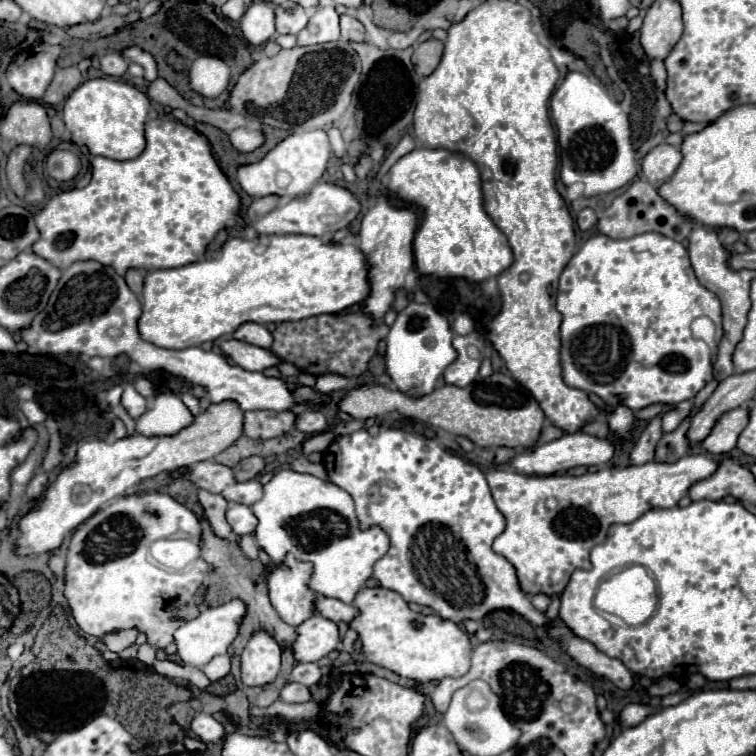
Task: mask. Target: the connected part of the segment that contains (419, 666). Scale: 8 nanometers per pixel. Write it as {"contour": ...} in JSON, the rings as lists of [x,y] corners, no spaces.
{"contour":[[[383,586],[361,588],[353,604],[361,614],[349,626],[359,634],[361,650],[369,662],[421,684],[439,682],[447,676],[459,678],[469,670],[471,638],[453,620],[443,620],[439,614],[423,616],[413,612],[399,592]]]}

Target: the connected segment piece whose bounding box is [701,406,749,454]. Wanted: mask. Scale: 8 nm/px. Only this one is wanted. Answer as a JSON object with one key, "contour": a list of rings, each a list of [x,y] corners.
{"contour":[[[739,406],[735,410],[729,410],[717,420],[713,432],[703,440],[701,446],[713,454],[731,452],[737,444],[739,432],[743,432],[743,428],[747,426],[747,420],[749,420],[749,408]]]}

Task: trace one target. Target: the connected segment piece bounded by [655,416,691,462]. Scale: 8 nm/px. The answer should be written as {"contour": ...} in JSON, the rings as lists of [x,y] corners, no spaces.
{"contour":[[[687,416],[679,424],[679,428],[675,432],[663,434],[663,438],[657,444],[657,452],[655,452],[655,460],[657,462],[675,462],[683,454],[689,452],[689,442],[685,438],[685,432],[689,430],[689,424],[691,424],[691,416]]]}

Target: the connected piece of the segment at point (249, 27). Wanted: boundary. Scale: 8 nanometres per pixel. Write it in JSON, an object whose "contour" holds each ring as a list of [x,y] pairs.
{"contour":[[[253,2],[247,12],[241,16],[241,32],[243,38],[253,44],[261,46],[275,34],[275,14],[267,2]]]}

